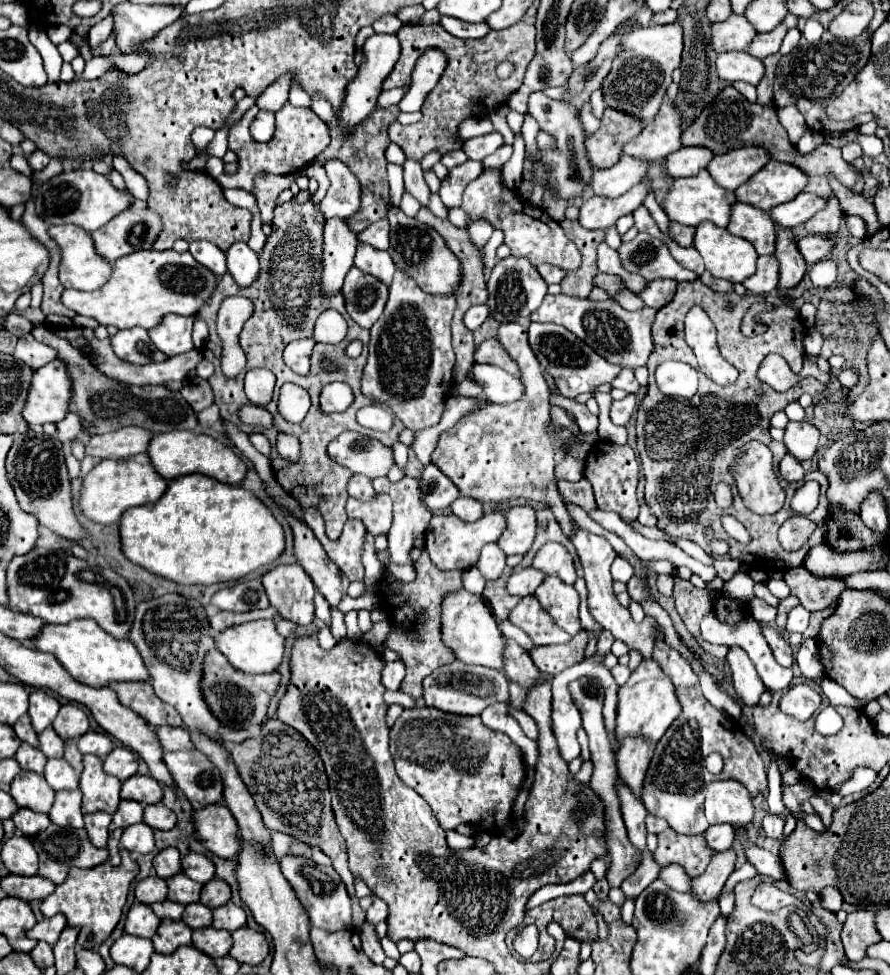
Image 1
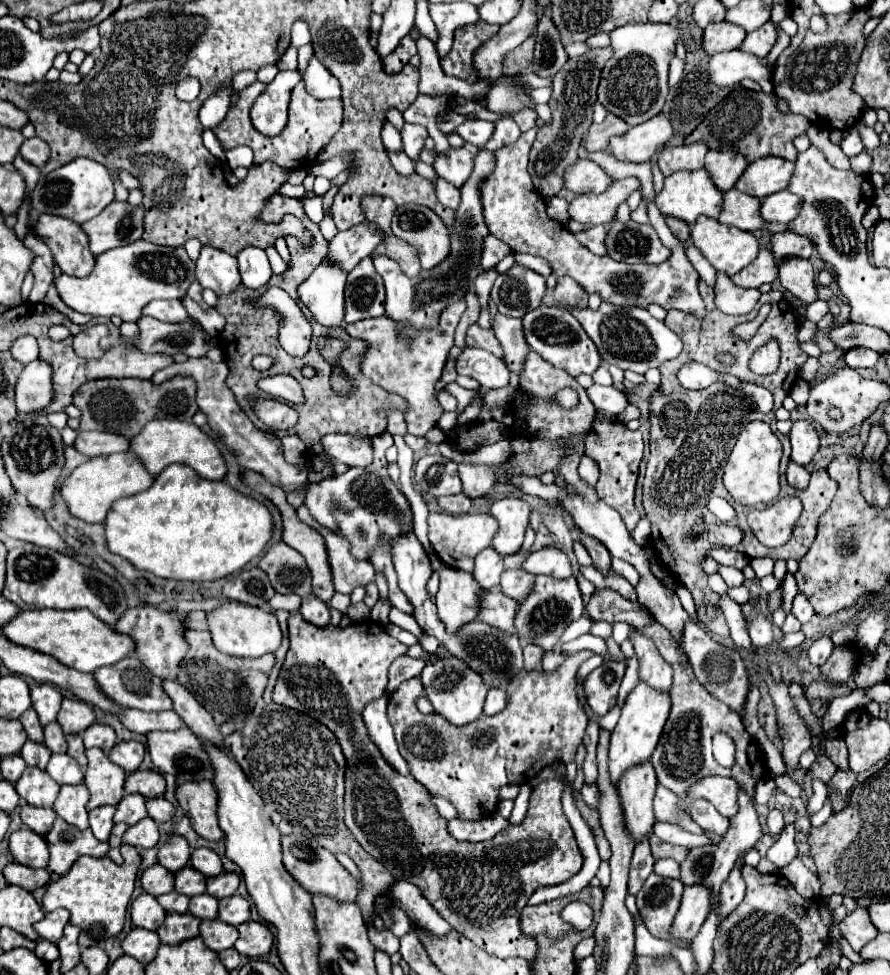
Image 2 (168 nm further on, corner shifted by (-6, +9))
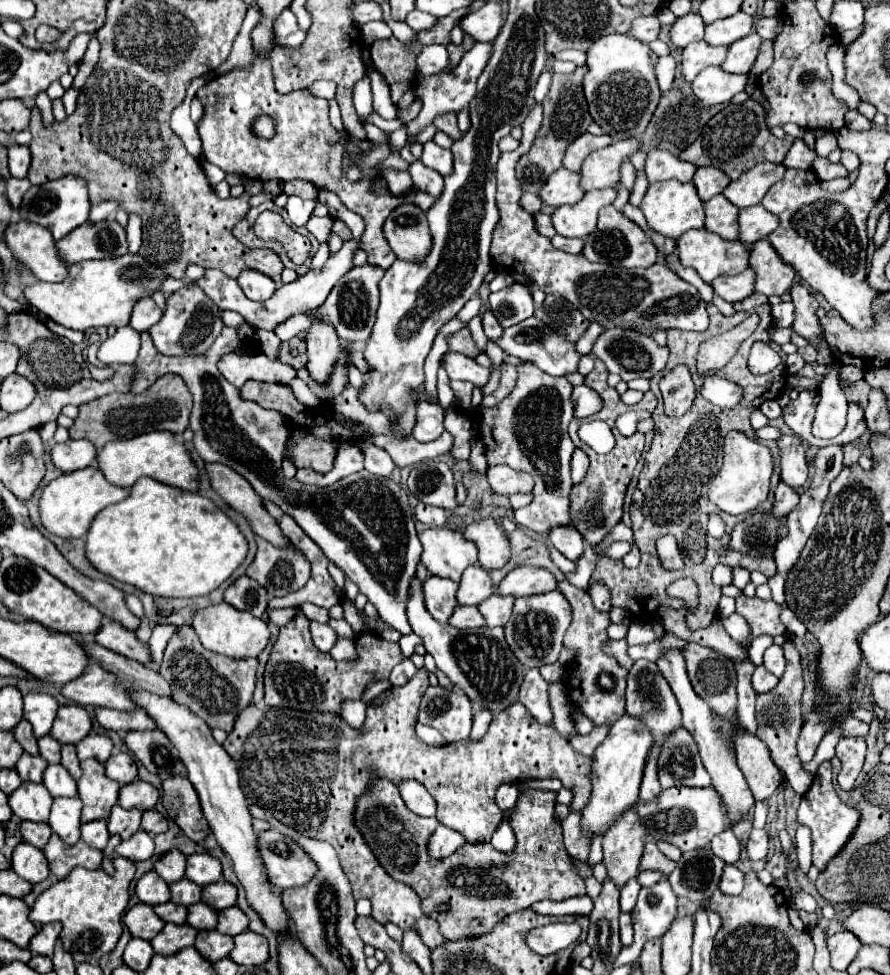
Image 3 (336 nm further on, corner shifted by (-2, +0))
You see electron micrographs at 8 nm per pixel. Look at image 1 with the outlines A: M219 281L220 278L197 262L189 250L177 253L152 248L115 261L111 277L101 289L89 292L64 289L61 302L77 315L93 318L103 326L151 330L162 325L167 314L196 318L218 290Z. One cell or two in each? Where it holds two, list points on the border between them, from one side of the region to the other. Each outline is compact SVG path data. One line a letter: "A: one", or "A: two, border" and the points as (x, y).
A: one

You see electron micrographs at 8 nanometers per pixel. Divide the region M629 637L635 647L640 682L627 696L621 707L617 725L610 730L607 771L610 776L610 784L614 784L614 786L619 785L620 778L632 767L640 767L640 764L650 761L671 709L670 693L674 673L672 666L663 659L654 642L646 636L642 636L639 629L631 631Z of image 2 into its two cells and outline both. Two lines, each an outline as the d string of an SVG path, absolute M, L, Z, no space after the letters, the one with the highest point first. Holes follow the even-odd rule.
M639 629L631 631L629 637L635 647L639 681L646 687L654 688L654 691L670 695L674 673L672 666L663 659L654 642L642 636Z
M637 683L634 690L627 696L620 710L617 725L610 730L607 771L610 784L619 785L620 778L632 767L650 761L651 755L659 742L671 709L670 695L654 691L644 683Z

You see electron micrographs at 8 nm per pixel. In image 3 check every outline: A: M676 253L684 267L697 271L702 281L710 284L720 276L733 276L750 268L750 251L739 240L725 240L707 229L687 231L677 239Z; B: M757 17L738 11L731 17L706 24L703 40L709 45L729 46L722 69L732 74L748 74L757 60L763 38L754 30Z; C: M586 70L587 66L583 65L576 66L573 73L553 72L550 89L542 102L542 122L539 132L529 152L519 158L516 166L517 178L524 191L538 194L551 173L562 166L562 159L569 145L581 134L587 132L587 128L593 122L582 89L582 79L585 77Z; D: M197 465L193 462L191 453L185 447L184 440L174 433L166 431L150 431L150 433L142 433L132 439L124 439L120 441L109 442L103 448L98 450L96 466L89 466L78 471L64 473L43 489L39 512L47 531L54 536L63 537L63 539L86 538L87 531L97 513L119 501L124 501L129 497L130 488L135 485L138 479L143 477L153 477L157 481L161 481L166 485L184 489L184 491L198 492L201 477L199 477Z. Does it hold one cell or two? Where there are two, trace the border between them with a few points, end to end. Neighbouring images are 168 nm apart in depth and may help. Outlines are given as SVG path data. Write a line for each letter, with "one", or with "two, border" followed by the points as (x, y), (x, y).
A: one
B: two, border (754, 30), (740, 39), (727, 45)
C: one
D: two, border (96, 465), (107, 480), (129, 489)

